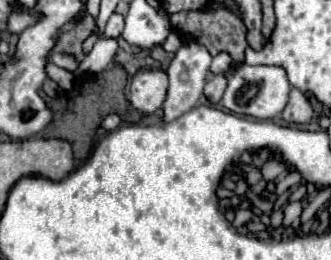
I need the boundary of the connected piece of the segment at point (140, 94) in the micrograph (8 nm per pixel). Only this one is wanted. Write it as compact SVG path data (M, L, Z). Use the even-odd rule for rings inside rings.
M139 69L129 87L129 103L141 113L155 113L167 95L167 73L163 69Z

